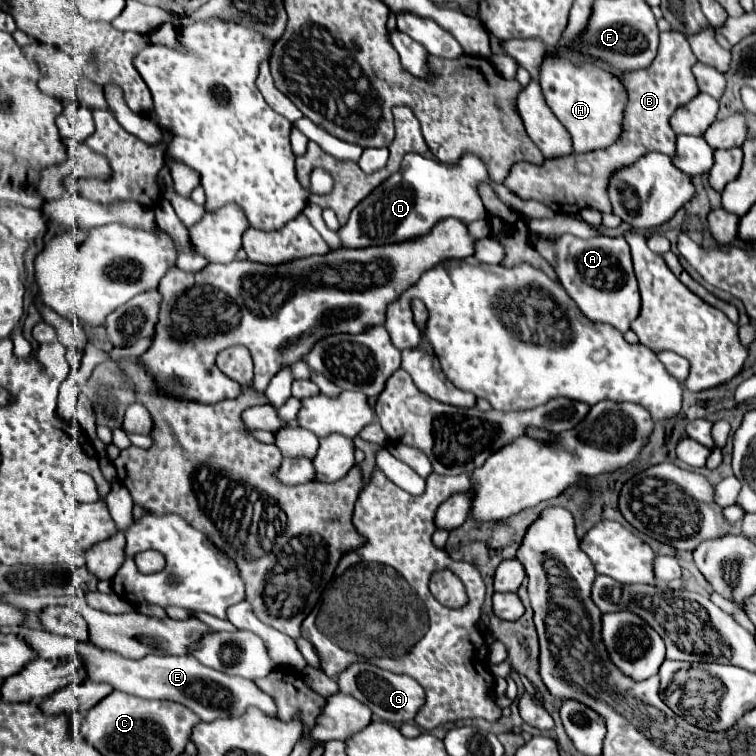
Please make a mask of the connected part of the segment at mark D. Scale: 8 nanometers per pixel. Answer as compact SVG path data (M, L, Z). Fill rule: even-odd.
M407 153L403 165L405 165L405 181L401 171L397 171L369 199L365 199L351 211L347 225L343 225L337 231L345 247L363 249L373 245L403 243L427 235L441 219L447 217L455 217L463 223L473 223L485 217L485 207L481 203L481 197L477 195L477 183L479 181L491 183L491 181L487 179L487 171L481 159L465 155L455 167L435 163L417 153Z

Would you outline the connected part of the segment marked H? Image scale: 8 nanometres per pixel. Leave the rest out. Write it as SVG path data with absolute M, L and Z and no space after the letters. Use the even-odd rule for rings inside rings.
M543 59L539 83L547 105L571 133L575 153L609 147L621 135L623 115L629 99L623 81L617 75L611 75L597 65L577 67L565 63L565 59Z

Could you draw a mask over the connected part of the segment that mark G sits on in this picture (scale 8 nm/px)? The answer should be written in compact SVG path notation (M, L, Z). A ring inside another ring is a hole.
M351 663L345 671L337 675L337 685L341 693L359 699L363 705L367 705L373 711L375 717L379 717L381 721L389 721L389 723L401 725L401 723L413 721L419 707L425 703L425 691L415 679L411 679L409 675L389 673L371 663Z

